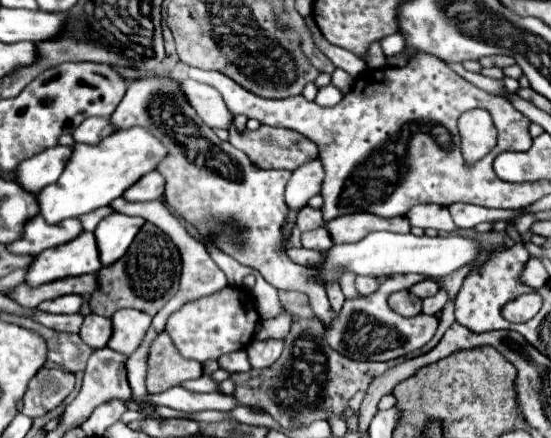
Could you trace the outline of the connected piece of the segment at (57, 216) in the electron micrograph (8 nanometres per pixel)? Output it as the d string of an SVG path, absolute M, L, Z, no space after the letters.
M130 127L124 131L116 131L110 139L100 141L100 145L76 143L76 151L60 179L44 187L36 195L40 203L40 213L48 223L58 223L62 219L80 217L98 207L104 207L114 199L122 197L124 191L148 171L154 171L166 155L168 149L146 127Z

